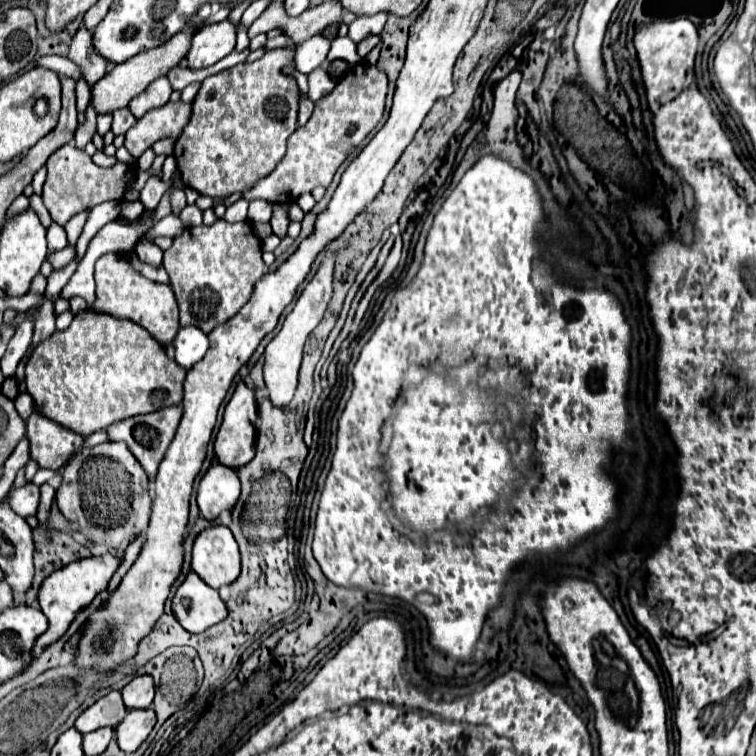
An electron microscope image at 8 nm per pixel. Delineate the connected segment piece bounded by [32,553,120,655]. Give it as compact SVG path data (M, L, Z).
M106 553L102 557L92 557L92 559L82 559L82 561L74 561L58 571L54 571L52 575L48 575L42 585L40 585L40 593L38 593L38 601L40 601L40 609L42 613L48 617L48 629L44 631L44 635L40 635L34 641L32 647L32 655L38 655L44 647L48 647L50 643L58 641L70 627L70 623L74 621L74 617L98 595L108 587L110 577L114 575L114 571L118 569L120 561L112 555Z

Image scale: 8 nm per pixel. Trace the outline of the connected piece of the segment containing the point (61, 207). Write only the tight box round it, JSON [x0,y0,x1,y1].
[42,143,132,219]

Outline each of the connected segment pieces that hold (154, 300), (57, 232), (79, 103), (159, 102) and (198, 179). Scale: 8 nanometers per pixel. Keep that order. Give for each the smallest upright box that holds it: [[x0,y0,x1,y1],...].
[[92,253,180,345],[48,223,66,251],[76,79,90,113],[128,77,172,119],[174,49,298,197]]

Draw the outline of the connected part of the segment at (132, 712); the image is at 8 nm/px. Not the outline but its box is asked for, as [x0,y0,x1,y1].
[114,709,156,753]

